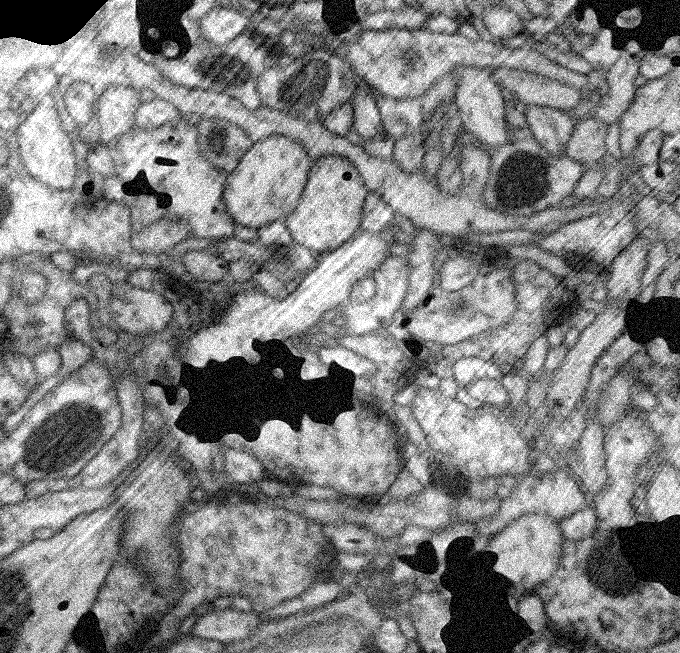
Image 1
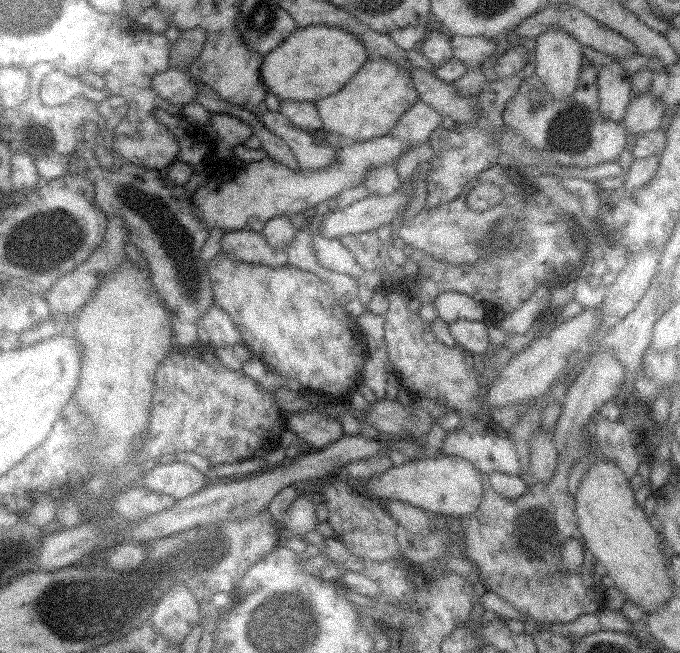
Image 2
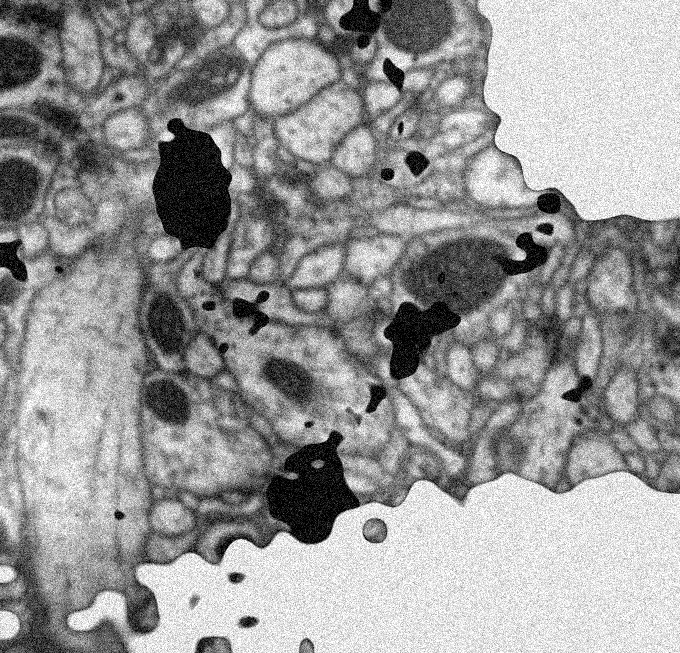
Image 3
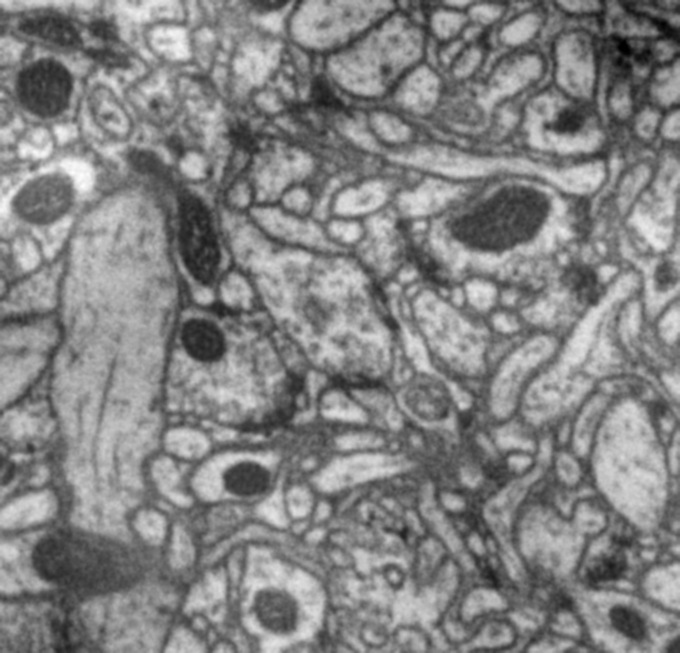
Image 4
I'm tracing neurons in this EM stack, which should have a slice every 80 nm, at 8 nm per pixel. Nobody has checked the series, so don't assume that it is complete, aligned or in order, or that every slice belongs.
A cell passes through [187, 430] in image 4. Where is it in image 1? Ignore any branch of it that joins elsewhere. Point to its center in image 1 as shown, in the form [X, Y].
[226, 626]

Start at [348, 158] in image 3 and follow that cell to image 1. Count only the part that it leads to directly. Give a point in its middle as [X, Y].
[376, 214]

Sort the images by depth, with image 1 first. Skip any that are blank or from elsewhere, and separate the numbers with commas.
1, 2, 4, 3

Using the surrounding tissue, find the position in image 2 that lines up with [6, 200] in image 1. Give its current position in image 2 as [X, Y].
[52, 4]

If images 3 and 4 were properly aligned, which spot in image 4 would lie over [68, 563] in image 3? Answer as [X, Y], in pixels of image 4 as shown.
[86, 466]

